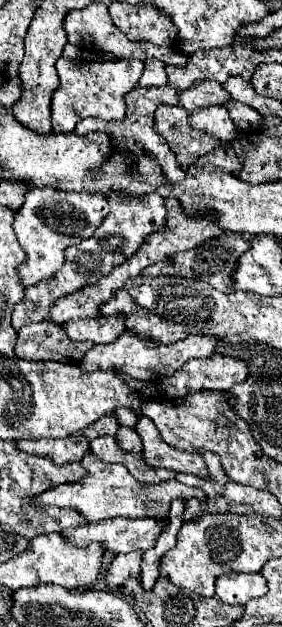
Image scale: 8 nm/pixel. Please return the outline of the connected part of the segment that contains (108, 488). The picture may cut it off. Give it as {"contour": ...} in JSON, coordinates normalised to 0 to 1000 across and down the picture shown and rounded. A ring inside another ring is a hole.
{"contour":[[[301,721],[287,730],[287,743],[301,746],[301,759],[287,766],[216,772],[202,778],[174,778],[117,794],[131,807],[202,807],[280,817],[309,833],[358,833],[387,826],[592,826],[599,807],[621,794],[720,794],[720,781],[656,775],[628,766],[599,766],[578,772],[500,772],[486,769],[436,740],[387,740],[351,734],[330,721]]]}

